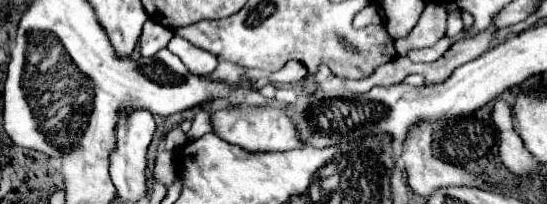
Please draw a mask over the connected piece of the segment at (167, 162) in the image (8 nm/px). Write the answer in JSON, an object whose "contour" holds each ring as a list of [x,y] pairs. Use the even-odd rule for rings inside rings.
{"contour":[[[160,146],[160,150],[158,150],[153,175],[157,180],[163,183],[166,188],[176,180],[174,154],[172,154],[170,150],[162,148],[162,146]]]}

